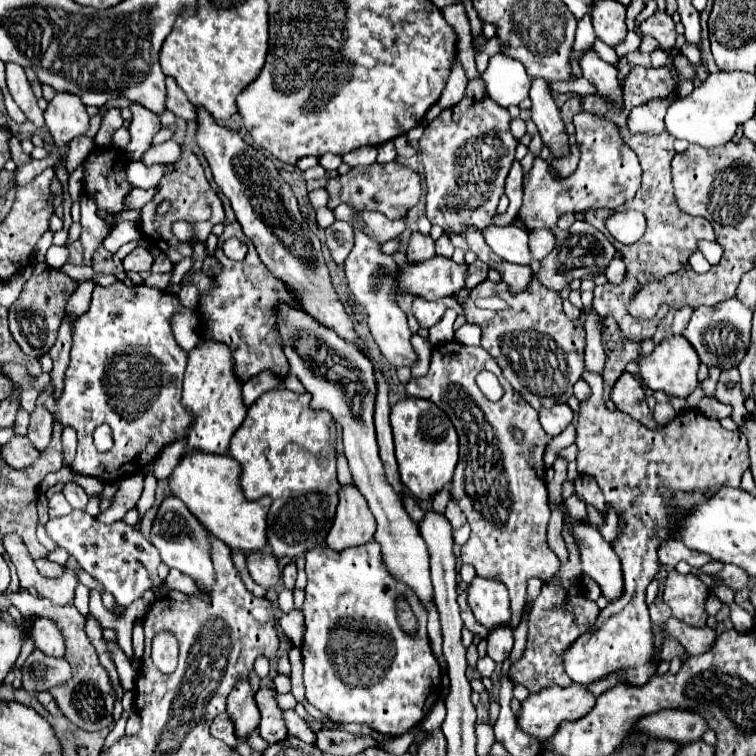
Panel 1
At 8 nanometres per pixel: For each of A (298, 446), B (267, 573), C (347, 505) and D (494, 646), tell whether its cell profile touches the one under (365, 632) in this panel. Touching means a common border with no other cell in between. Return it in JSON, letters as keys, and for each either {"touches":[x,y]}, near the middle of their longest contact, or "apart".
{"A":{"touches":[312,548]},"B":"apart","C":{"touches":[346,549]},"D":"apart"}

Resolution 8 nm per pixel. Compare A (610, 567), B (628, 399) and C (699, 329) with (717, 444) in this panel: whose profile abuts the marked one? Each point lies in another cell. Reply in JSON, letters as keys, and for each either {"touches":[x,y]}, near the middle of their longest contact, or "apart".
{"A":{"touches":[621,570]},"B":{"touches":[635,419]},"C":"apart"}

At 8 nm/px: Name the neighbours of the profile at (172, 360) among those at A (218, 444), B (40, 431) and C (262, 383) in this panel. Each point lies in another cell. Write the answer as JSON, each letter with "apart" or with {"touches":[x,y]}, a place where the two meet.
{"A":{"touches":[182,390]},"B":{"touches":[46,407]},"C":"apart"}

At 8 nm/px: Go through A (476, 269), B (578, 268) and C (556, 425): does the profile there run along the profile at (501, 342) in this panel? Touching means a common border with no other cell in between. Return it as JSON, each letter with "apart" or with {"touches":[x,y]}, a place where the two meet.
{"A":{"touches":[478,284]},"B":{"touches":[545,286]},"C":{"touches":[553,405]}}

